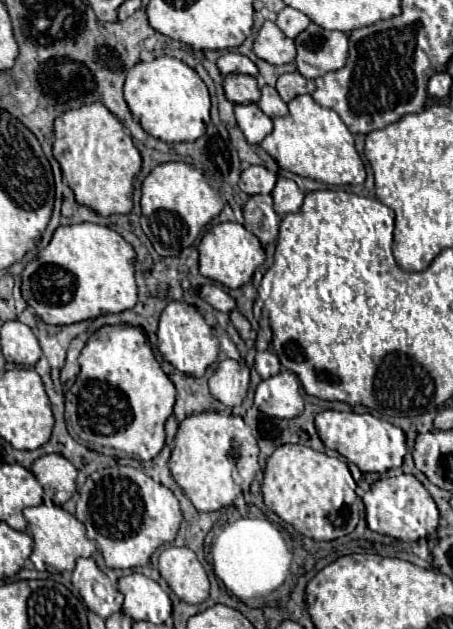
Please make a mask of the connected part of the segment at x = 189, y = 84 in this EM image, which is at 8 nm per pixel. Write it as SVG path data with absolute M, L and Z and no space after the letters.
M160 56L152 62L138 62L126 74L124 84L124 100L132 112L132 116L140 122L140 126L154 138L176 144L176 142L194 142L206 132L206 124L210 122L210 96L202 78L184 62L172 56Z

